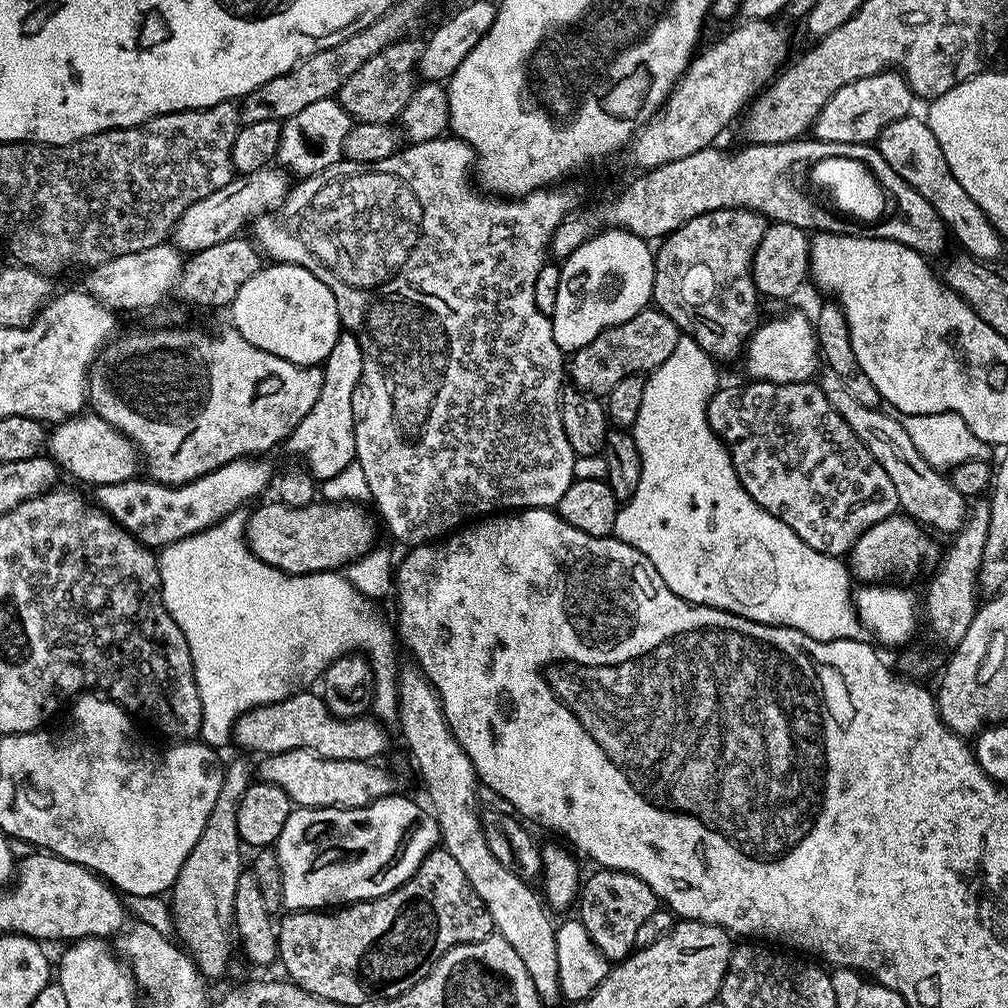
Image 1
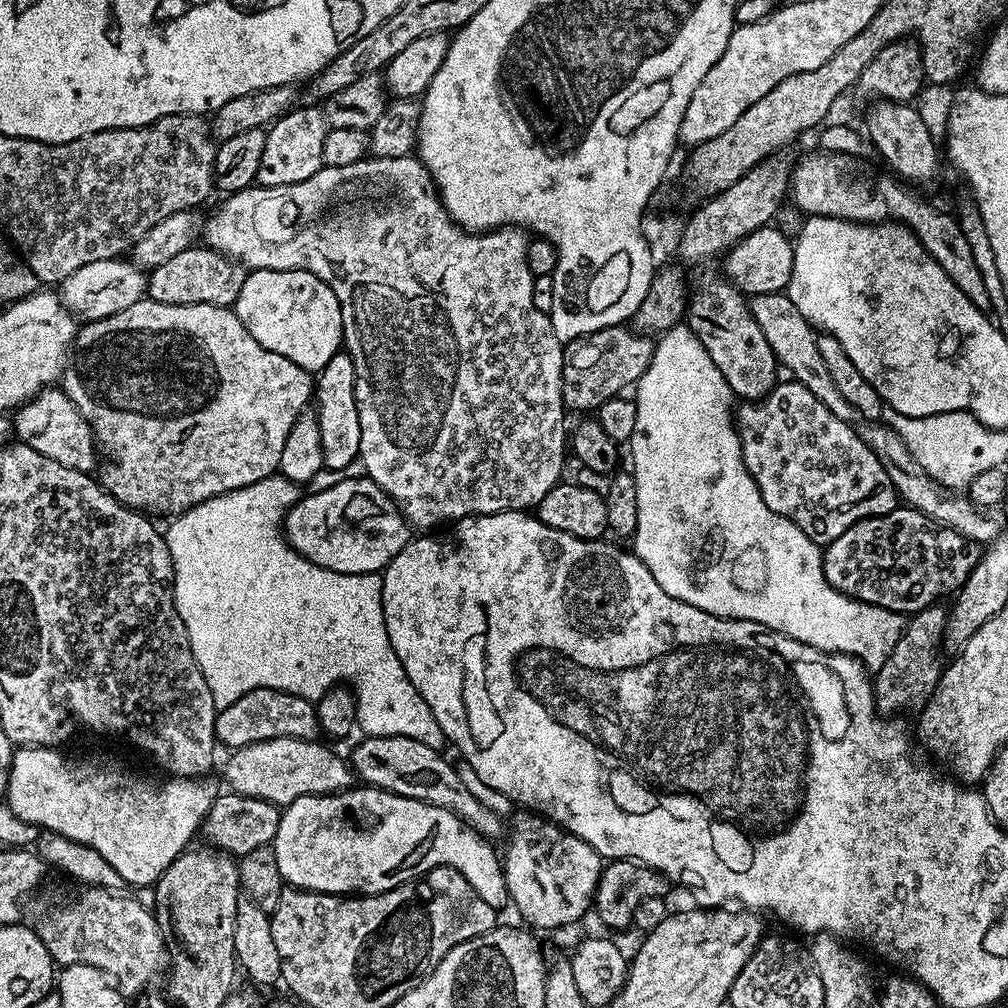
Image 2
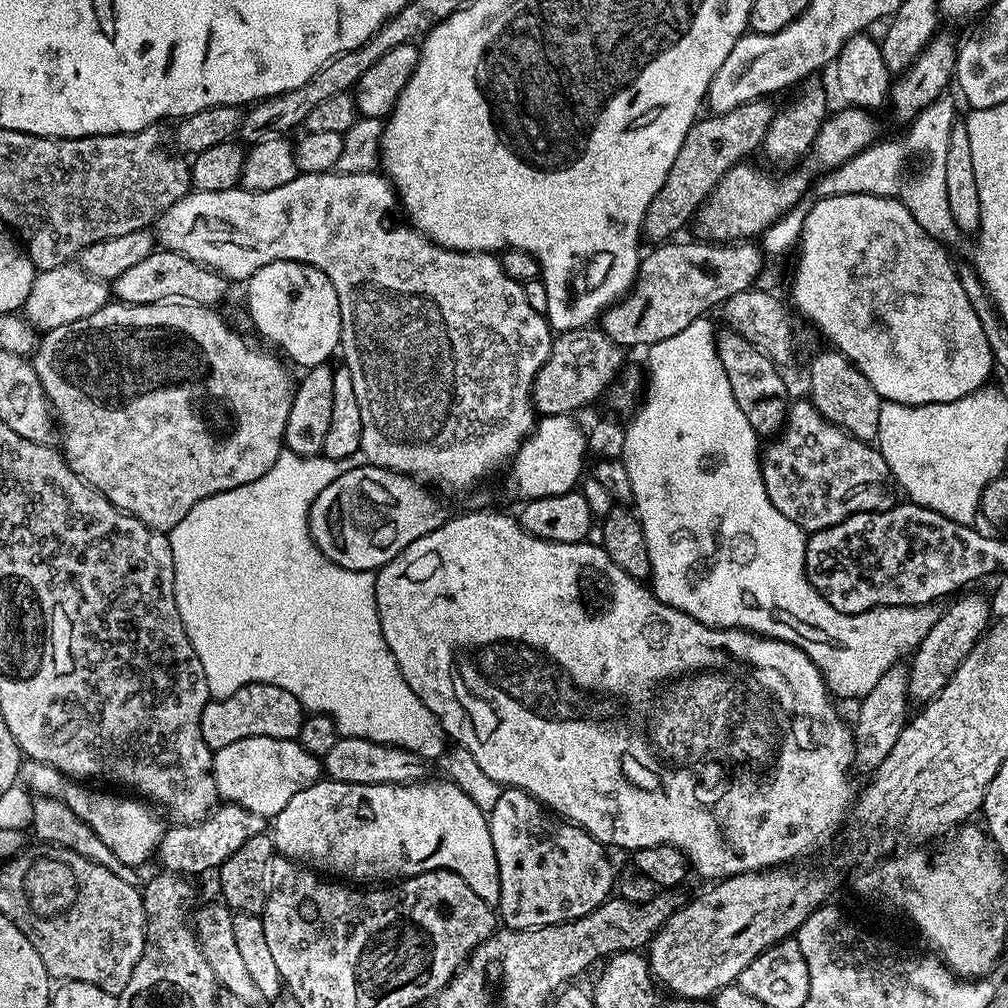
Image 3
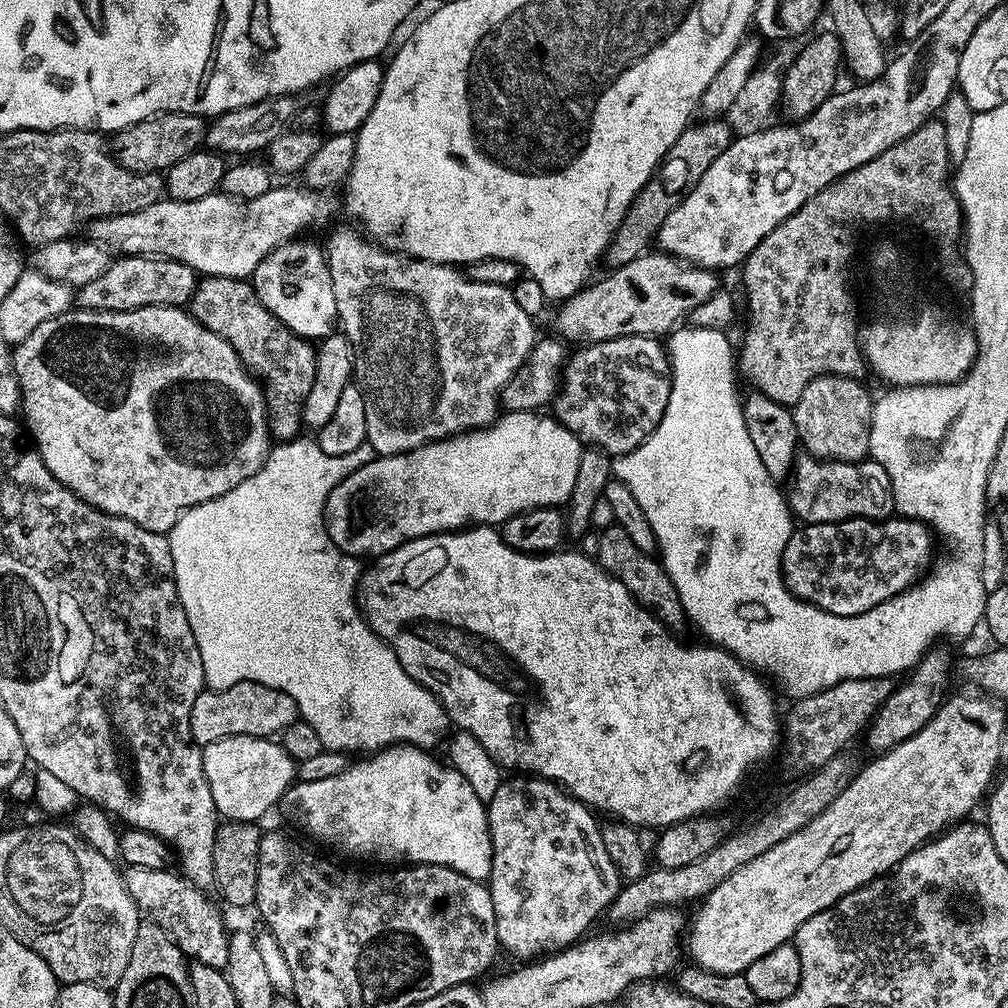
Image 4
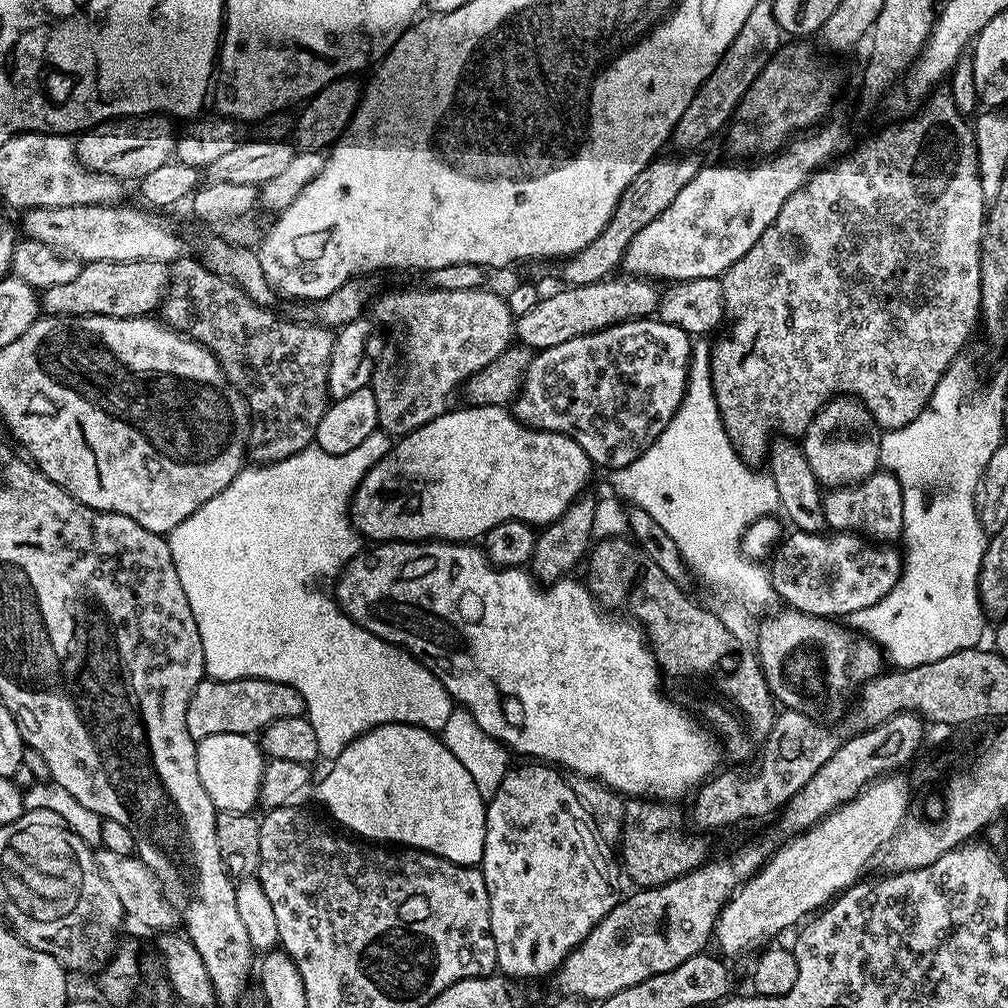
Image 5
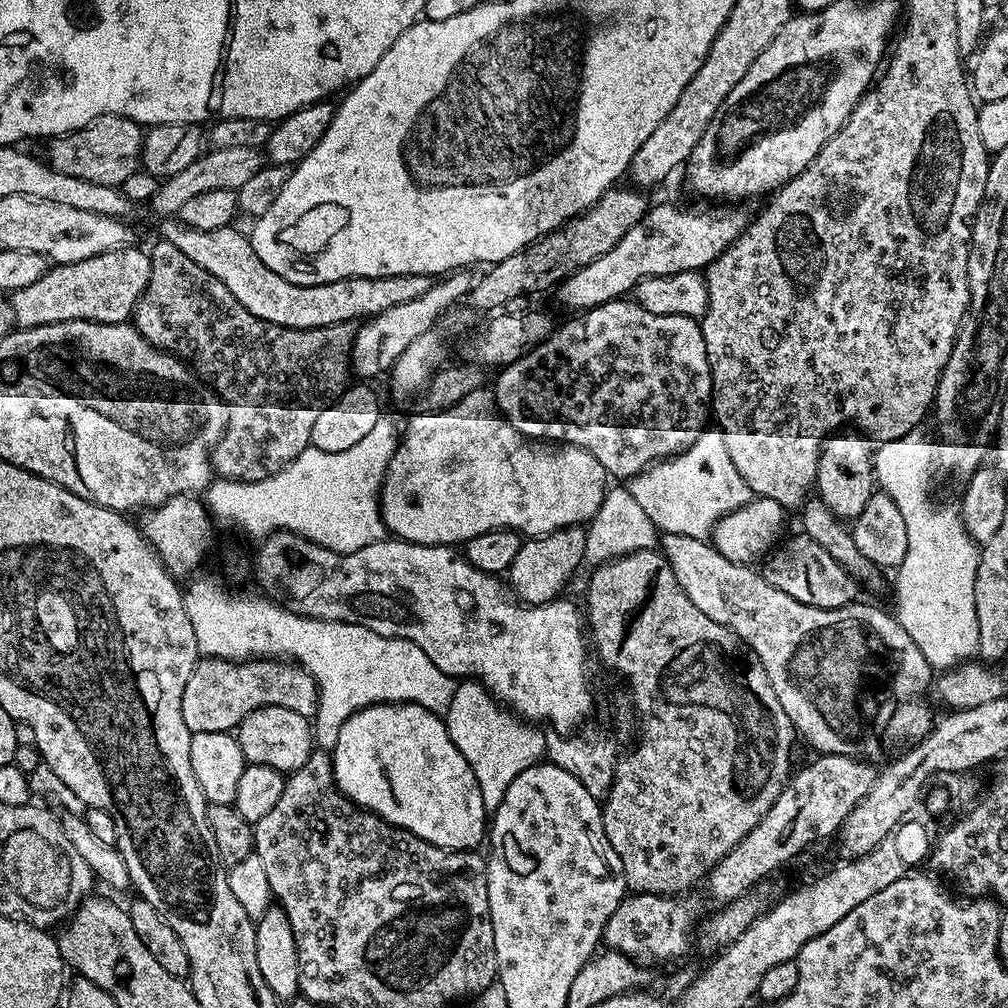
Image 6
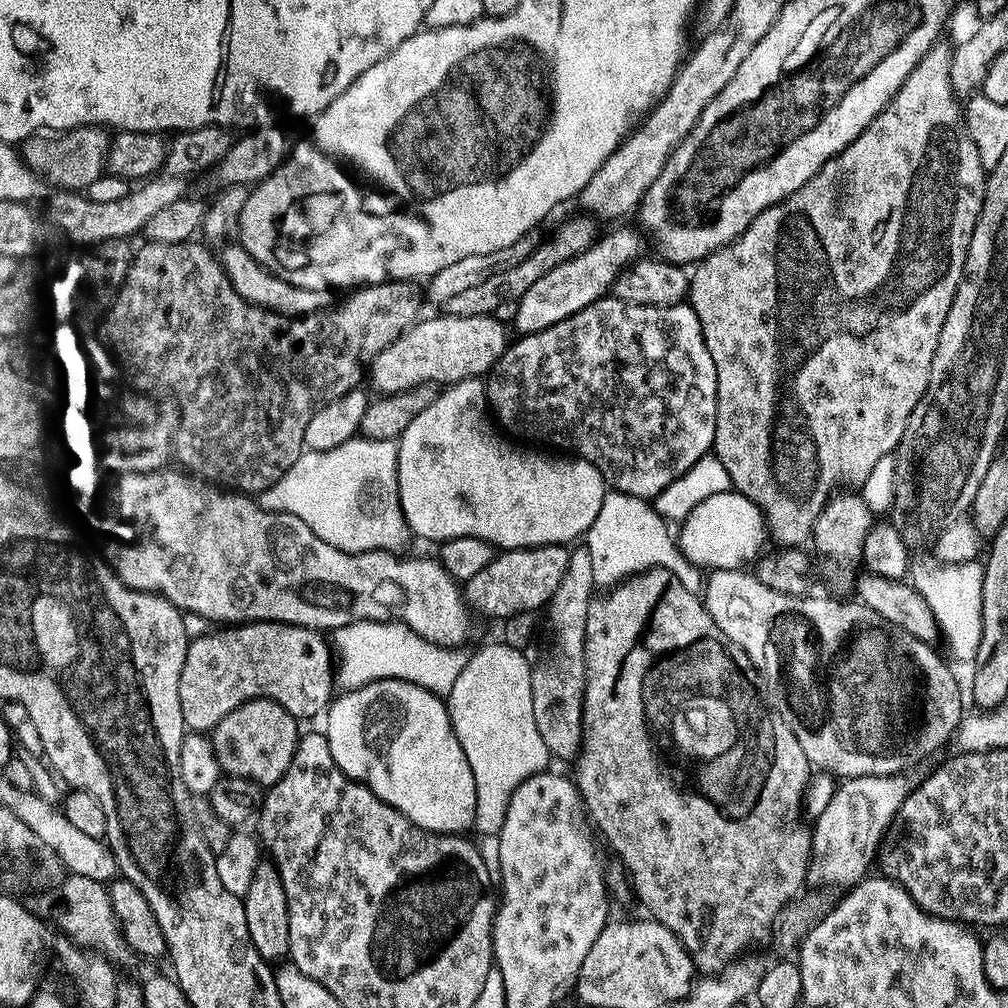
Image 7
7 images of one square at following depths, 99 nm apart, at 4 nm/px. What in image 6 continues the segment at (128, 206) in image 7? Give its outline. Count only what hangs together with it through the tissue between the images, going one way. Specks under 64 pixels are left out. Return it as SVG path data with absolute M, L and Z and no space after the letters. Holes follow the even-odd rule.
M246 146L231 148L231 150L208 150L198 157L186 170L167 177L163 182L157 183L156 193L150 201L150 207L160 215L160 218L175 217L189 198L195 198L197 194L206 194L210 190L230 190L235 192L241 188L249 178L254 178L258 170L266 166L266 157L258 148Z

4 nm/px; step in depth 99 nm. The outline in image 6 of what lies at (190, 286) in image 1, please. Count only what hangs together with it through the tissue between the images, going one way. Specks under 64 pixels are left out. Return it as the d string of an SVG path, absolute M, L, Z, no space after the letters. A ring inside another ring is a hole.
M140 246L103 252L82 262L49 267L42 278L11 293L10 311L20 328L37 328L67 320L93 320L99 324L123 324L136 311L140 295L150 282L151 255Z

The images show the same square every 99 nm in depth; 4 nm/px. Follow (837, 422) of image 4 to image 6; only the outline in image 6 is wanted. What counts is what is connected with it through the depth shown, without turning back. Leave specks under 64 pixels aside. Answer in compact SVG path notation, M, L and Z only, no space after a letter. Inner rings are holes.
M841 430L829 436L820 446L814 488L818 493L818 499L840 520L851 522L855 520L858 514L862 514L862 510L866 510L866 502L870 502L874 491L874 448L869 437L856 430Z

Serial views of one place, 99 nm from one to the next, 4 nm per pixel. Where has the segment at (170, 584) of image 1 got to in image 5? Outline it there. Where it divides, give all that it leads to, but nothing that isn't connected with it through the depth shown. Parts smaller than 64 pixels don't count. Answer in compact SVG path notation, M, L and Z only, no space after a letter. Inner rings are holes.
M377 430L365 438L354 450L346 450L346 454L326 454L326 450L315 446L309 446L286 458L282 462L265 464L263 466L245 466L222 490L222 494L214 494L210 502L206 502L190 518L167 533L166 539L170 546L170 554L174 566L178 570L178 582L182 582L182 590L186 590L186 602L190 602L190 610L194 610L194 622L198 622L198 634L202 638L202 654L204 655L204 671L214 680L269 680L270 682L282 682L294 690L304 700L304 710L310 726L314 726L314 734L318 738L318 750L325 761L331 762L350 746L362 734L366 734L371 728L377 728L383 724L417 724L418 727L428 732L439 733L446 726L446 720L453 712L454 701L452 695L442 686L442 682L426 666L419 664L410 653L403 648L397 648L395 644L388 644L382 638L374 634L364 636L362 626L352 628L351 624L328 624L328 620L320 620L320 612L324 612L324 604L308 604L308 584L312 580L320 578L323 582L331 578L339 577L355 556L362 551L362 537L356 531L350 515L352 496L356 493L356 487L362 482L362 478L374 467L387 453L390 447L390 437L387 432Z

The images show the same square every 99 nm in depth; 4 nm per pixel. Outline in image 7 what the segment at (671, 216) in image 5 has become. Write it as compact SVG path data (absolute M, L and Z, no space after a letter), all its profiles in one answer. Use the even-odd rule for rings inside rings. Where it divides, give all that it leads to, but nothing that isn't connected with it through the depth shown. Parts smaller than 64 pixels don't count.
M616 228L609 236L601 235L582 254L554 266L554 270L549 270L547 274L542 274L542 278L538 278L538 282L534 282L534 286L530 286L530 290L526 290L526 294L522 294L518 300L518 314L514 321L517 333L529 336L541 332L578 314L578 310L590 306L595 300L605 299L623 268L645 255L645 237L633 228Z

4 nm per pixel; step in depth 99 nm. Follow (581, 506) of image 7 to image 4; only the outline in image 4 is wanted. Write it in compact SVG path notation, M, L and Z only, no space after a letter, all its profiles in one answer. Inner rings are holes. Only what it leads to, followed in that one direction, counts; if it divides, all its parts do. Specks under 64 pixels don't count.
M504 412L497 415L496 419L484 428L474 428L470 432L457 432L449 436L447 440L431 440L428 444L418 446L413 452L403 452L393 456L376 456L369 464L363 464L358 470L354 470L328 495L328 501L324 507L324 525L328 528L330 538L338 545L347 556L357 558L375 558L394 550L411 540L417 540L423 536L435 536L437 532L458 532L473 526L499 526L504 521L519 512L529 512L532 508L554 508L567 505L572 497L574 481L578 479L578 462L582 445L579 438L570 430L566 430L555 415L539 412Z

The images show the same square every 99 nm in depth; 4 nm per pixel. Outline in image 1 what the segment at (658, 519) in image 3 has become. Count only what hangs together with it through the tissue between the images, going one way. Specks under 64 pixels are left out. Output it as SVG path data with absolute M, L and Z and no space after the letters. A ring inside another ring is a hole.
M684 334L681 335L678 346L674 346L670 358L666 358L666 362L662 362L662 366L654 369L645 379L646 394L642 394L642 410L638 410L638 422L630 429L634 442L638 446L638 454L642 458L642 478L638 478L638 490L634 490L632 497L617 511L612 527L612 536L634 546L642 554L646 554L646 558L650 558L654 570L658 570L658 574L662 574L662 582L666 582L666 586L670 590L674 590L674 594L678 594L678 598L688 600L692 604L720 608L724 612L732 612L735 616L744 616L759 624L779 624L781 628L793 628L815 640L861 639L865 635L866 629L856 613L852 589L854 580L850 575L849 565L839 556L822 554L818 550L806 546L802 542L802 538L798 538L798 534L794 534L794 530L790 530L790 526L786 526L786 522L774 518L774 514L770 514L762 506L758 506L758 502L754 502L754 498L750 498L750 494L742 486L732 465L732 459L728 457L728 447L720 441L720 437L709 426L708 403L718 387L716 368L718 368L717 361L708 356L706 350L702 350L702 346L698 346L698 342L694 342Z

